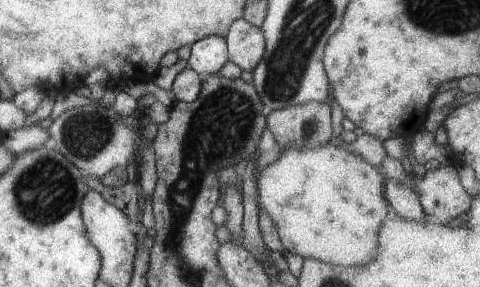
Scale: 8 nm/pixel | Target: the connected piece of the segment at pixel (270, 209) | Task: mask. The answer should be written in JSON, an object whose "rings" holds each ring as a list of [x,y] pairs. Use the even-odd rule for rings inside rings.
{"rings":[[[336,140],[311,147],[298,147],[289,142],[281,148],[275,162],[263,166],[255,180],[256,203],[273,222],[285,252],[302,258],[340,266],[369,264],[377,254],[377,230],[381,220],[392,215],[391,205],[384,196],[383,173],[362,157],[344,150]]]}

